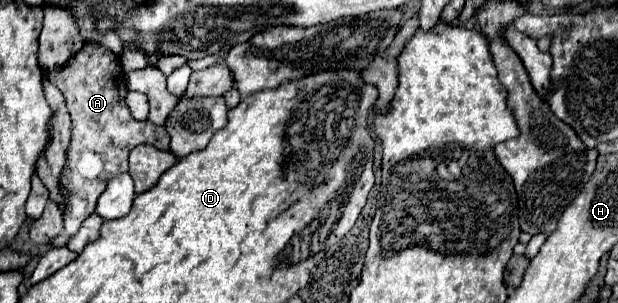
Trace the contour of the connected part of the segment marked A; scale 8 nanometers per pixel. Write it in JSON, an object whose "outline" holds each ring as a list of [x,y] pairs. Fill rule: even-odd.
{"outline":[[[84,44],[84,48],[60,70],[52,72],[48,80],[62,90],[72,116],[72,144],[68,148],[68,168],[64,170],[62,192],[70,202],[64,212],[64,232],[52,242],[54,246],[66,246],[66,242],[80,230],[82,222],[96,212],[96,202],[106,190],[110,178],[128,172],[128,154],[138,144],[150,144],[160,150],[168,150],[170,136],[164,128],[150,122],[138,122],[130,116],[124,104],[126,76],[118,64],[118,58],[100,48],[98,44]]]}

